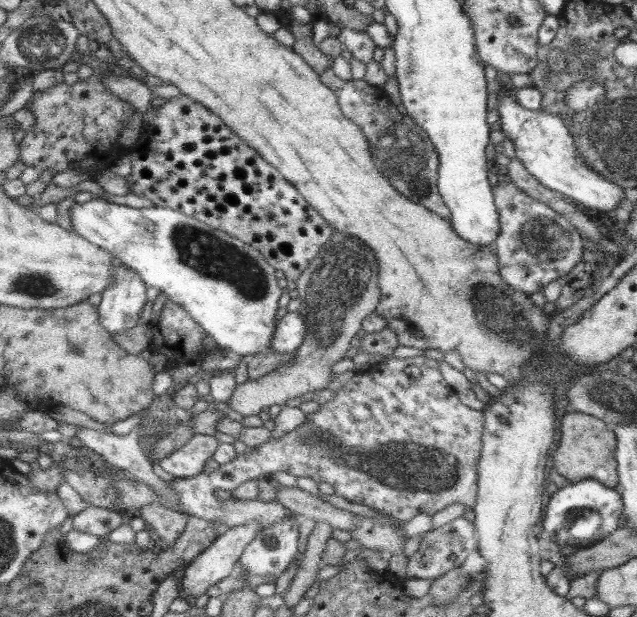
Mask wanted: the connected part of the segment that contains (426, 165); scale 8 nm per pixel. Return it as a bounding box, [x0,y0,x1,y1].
[320,66,451,221]

